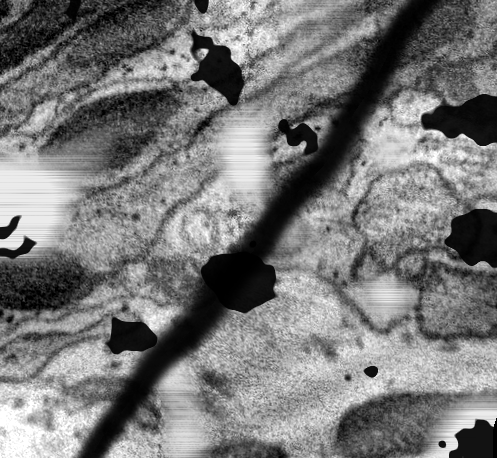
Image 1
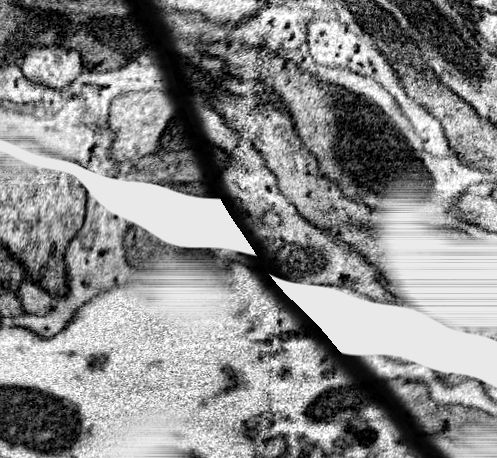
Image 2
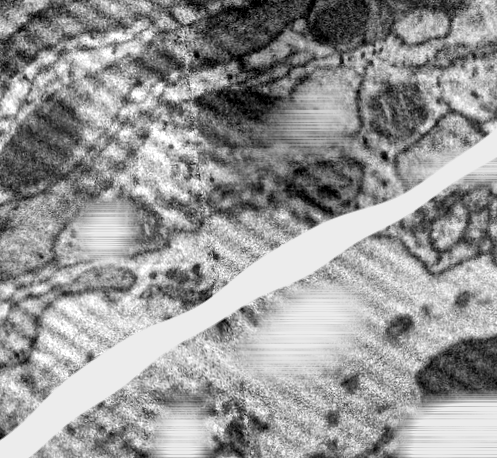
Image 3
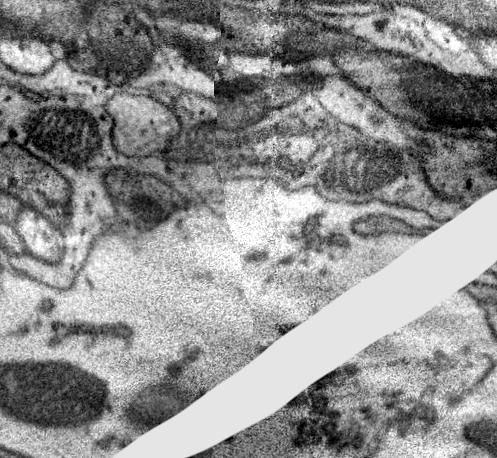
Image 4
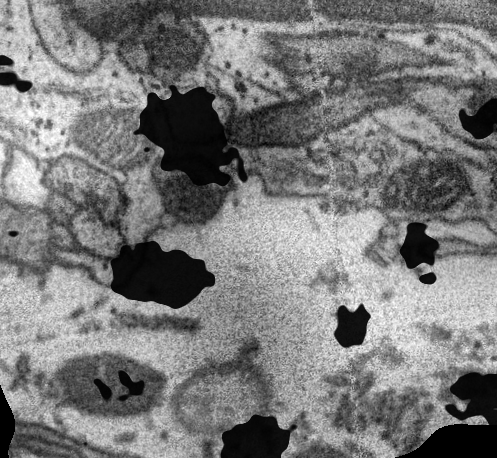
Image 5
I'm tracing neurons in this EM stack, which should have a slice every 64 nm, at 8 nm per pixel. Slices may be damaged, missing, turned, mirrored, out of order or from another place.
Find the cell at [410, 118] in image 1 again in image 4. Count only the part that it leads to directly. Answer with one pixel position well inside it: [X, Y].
[32, 57]

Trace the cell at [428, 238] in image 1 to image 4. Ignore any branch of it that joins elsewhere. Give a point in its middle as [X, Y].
[11, 169]

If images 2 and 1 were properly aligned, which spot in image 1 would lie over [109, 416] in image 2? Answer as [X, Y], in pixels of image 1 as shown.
[317, 415]

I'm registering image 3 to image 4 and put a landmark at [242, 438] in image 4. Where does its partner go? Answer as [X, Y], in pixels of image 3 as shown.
[316, 421]

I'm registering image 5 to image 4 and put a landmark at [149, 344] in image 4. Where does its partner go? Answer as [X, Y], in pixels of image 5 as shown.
[211, 336]

